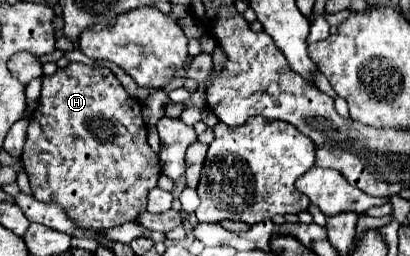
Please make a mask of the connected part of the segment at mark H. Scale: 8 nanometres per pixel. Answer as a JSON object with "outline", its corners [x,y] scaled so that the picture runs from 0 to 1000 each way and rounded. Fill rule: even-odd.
{"outline":[[[168,246],[159,270],[139,270],[134,293],[105,301],[105,348],[100,348],[100,379],[95,379],[95,418],[80,441],[80,457],[71,473],[71,496],[66,496],[66,543],[61,543],[51,637],[56,637],[56,660],[71,684],[80,770],[95,777],[95,785],[110,785],[110,793],[144,793],[159,816],[159,832],[202,895],[261,895],[261,887],[280,887],[280,879],[300,879],[310,863],[324,863],[339,832],[354,824],[359,754],[373,730],[383,730],[383,684],[393,676],[388,621],[373,598],[373,582],[363,574],[363,559],[359,559],[359,488],[349,480],[339,395],[329,395],[329,387],[320,387],[310,371],[300,332],[285,316],[285,301],[266,270],[222,262],[222,254],[207,254],[207,246]]]}

